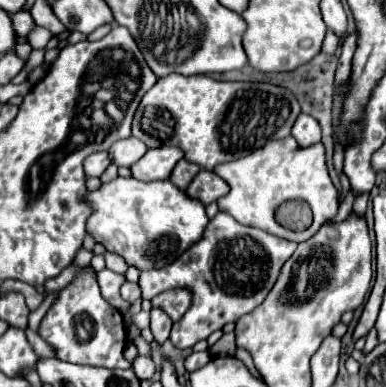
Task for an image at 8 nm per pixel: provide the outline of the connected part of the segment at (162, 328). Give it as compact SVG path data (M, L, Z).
M151 309L151 333L157 345L161 345L163 341L169 339L169 331L171 331L173 321L169 319L169 315L163 315L163 311L155 311Z

